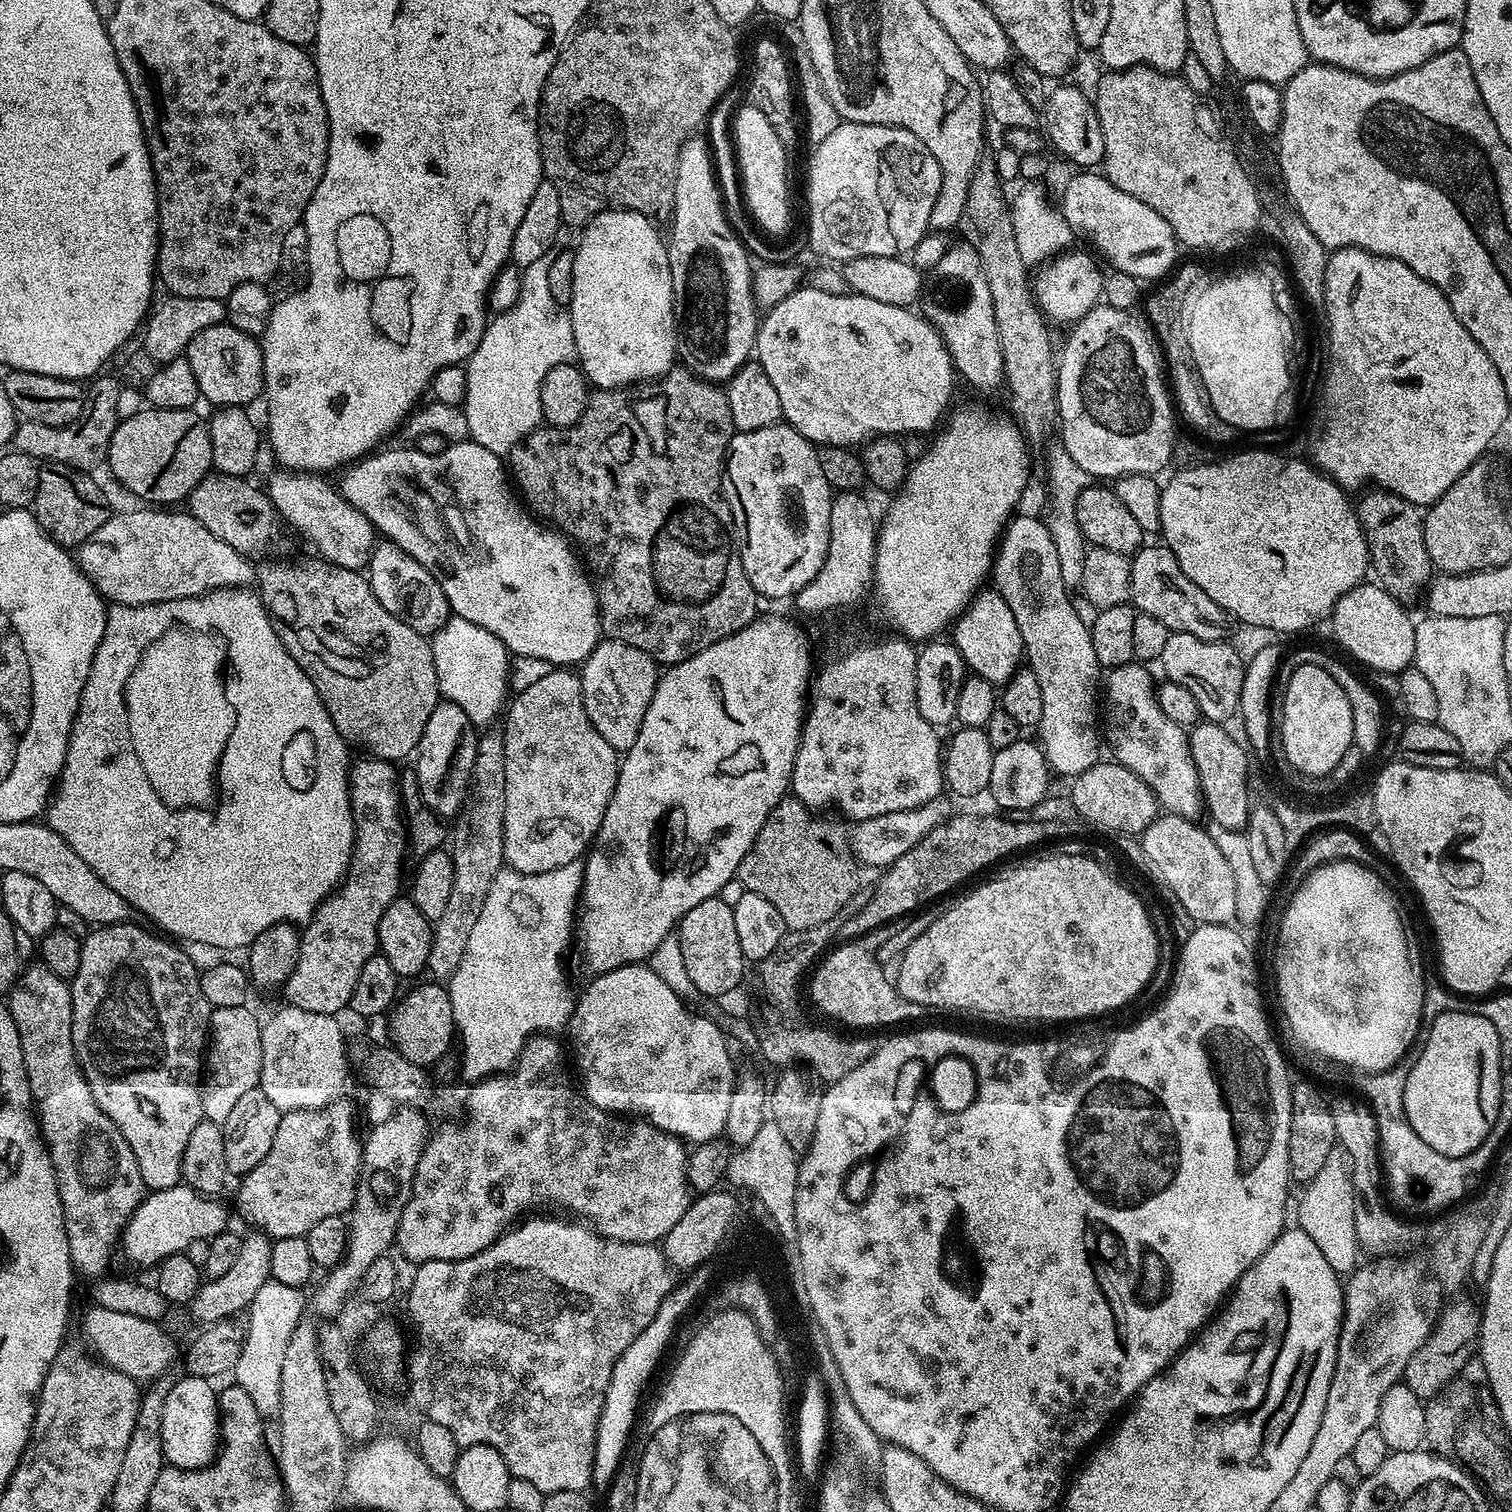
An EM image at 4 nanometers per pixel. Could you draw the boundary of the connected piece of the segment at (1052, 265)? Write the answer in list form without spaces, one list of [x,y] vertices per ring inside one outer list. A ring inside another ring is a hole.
[[[1065,250],[1047,261],[1034,276],[1034,301],[1036,307],[1053,325],[1071,326],[1081,320],[1091,308],[1101,303],[1105,273],[1100,272],[1096,260],[1088,252]]]

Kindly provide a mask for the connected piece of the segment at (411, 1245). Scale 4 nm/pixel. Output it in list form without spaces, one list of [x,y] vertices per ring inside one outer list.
[[[537,1034],[528,1041],[528,1045],[520,1051],[514,1067],[499,1075],[490,1076],[486,1080],[473,1083],[472,1088],[466,1093],[466,1115],[468,1121],[465,1124],[448,1124],[445,1128],[435,1129],[434,1135],[424,1146],[424,1153],[416,1167],[416,1177],[412,1183],[412,1196],[407,1206],[402,1210],[400,1225],[396,1231],[395,1247],[408,1260],[416,1260],[425,1264],[431,1260],[465,1260],[482,1250],[486,1250],[499,1240],[510,1225],[517,1218],[523,1217],[527,1208],[535,1204],[557,1204],[565,1208],[565,1213],[576,1218],[583,1218],[591,1227],[595,1228],[601,1236],[607,1236],[609,1240],[618,1242],[634,1242],[635,1244],[656,1244],[663,1241],[664,1236],[674,1230],[674,1222],[686,1214],[690,1203],[690,1189],[688,1186],[688,1157],[685,1145],[671,1136],[669,1132],[663,1132],[654,1125],[641,1122],[636,1118],[621,1118],[616,1114],[603,1112],[598,1106],[594,1106],[579,1087],[572,1085],[572,1076],[568,1073],[568,1064],[564,1061],[564,1052],[555,1035]]]

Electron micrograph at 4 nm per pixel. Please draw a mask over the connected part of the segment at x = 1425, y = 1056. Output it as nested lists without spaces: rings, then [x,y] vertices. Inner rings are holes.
[[[1441,1010],[1434,1018],[1434,1022],[1427,1025],[1426,1035],[1422,1043],[1424,1049],[1414,1062],[1410,1074],[1404,1083],[1404,1113],[1414,1126],[1418,1138],[1426,1142],[1426,1146],[1434,1146],[1438,1154],[1447,1156],[1465,1156],[1470,1154],[1490,1134],[1500,1112],[1500,1043],[1498,1030],[1484,1016],[1477,1012],[1448,1012]]]

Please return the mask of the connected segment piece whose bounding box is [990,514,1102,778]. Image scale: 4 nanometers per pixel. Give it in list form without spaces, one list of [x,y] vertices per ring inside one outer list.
[[[1021,514],[1013,515],[1008,522],[1008,527],[1004,529],[999,545],[994,553],[994,563],[990,573],[990,580],[995,591],[1002,594],[1002,598],[1006,598],[1006,606],[1010,606],[1010,611],[1014,614],[1014,622],[1018,622],[1018,630],[1022,634],[1022,642],[1024,643],[1024,651],[1026,653],[1026,664],[1033,674],[1037,676],[1038,683],[1042,690],[1042,718],[1038,727],[1038,743],[1044,749],[1044,756],[1048,759],[1048,767],[1053,773],[1056,772],[1060,776],[1068,776],[1067,778],[1075,778],[1081,776],[1086,770],[1090,770],[1101,759],[1100,744],[1102,748],[1102,732],[1096,729],[1096,683],[1101,683],[1102,669],[1098,658],[1094,654],[1094,642],[1092,634],[1086,620],[1080,617],[1078,609],[1072,605],[1070,597],[1070,589],[1062,582],[1062,569],[1058,567],[1058,550],[1054,547],[1054,538],[1050,538],[1050,530],[1047,523],[1043,519],[1035,520],[1032,516],[1020,516]]]

